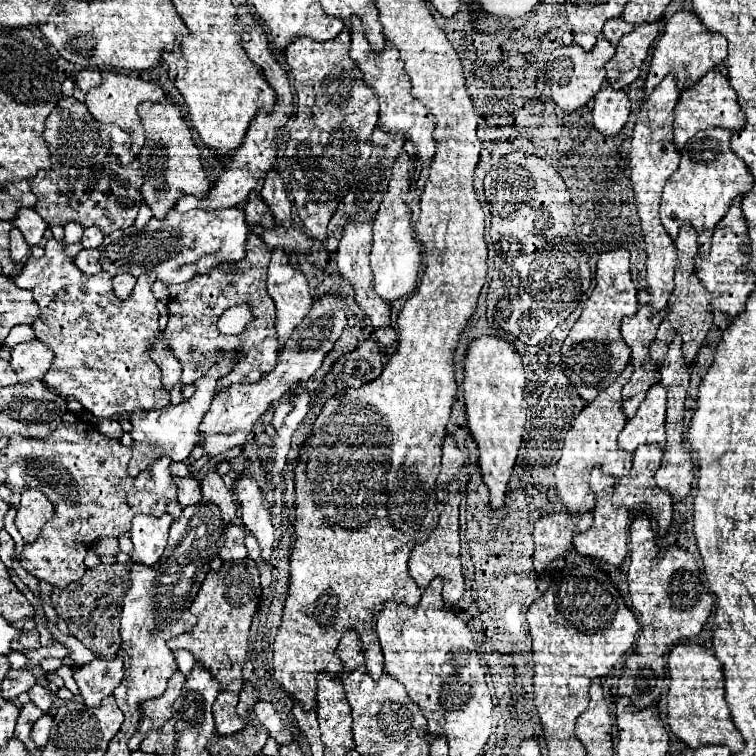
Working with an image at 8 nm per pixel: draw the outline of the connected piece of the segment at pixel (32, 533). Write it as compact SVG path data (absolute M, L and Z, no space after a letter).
M24 489L22 501L16 515L16 527L20 535L24 537L24 543L34 543L40 529L46 521L50 521L54 515L52 503L38 491L38 489Z

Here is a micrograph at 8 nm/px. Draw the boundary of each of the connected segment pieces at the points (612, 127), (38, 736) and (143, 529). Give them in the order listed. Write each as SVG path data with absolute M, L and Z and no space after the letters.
M604 87L594 97L592 107L592 125L604 137L616 135L628 121L630 115L630 101L624 91L614 91Z
M44 713L32 727L32 741L38 745L38 747L44 747L48 743L48 737L50 737L50 727L52 727L52 715Z
M164 513L162 517L152 515L136 515L132 521L130 539L134 543L134 563L154 565L166 547L168 541L168 527L172 523L172 515Z

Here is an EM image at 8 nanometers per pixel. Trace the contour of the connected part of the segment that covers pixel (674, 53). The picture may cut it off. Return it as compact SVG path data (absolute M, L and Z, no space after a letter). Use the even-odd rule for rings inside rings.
M684 9L676 11L672 17L666 19L664 35L656 43L654 57L652 57L652 63L650 63L650 69L648 69L648 79L646 79L644 93L650 95L654 91L654 87L670 71L676 73L678 87L680 87L680 91L684 91L688 85L692 85L696 79L700 79L706 71L716 67L718 63L722 63L726 59L726 51L728 51L728 41L726 41L724 35L708 31L692 11L684 11Z

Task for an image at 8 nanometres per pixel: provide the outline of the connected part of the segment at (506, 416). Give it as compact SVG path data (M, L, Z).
M480 337L470 343L466 361L466 379L464 379L464 399L468 413L468 429L480 451L480 469L482 481L490 491L490 507L496 511L504 505L506 485L510 481L518 449L526 431L526 371L522 357L516 353L514 345L496 339Z

